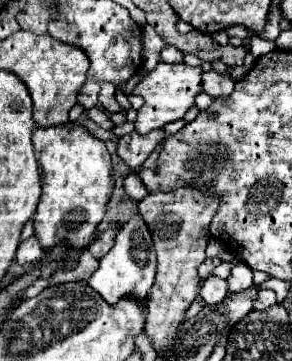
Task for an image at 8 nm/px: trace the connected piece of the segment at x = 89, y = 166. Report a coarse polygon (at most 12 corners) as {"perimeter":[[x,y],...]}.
{"perimeter":[[75,123],[35,129],[45,251],[77,259],[113,193],[111,155]]}

